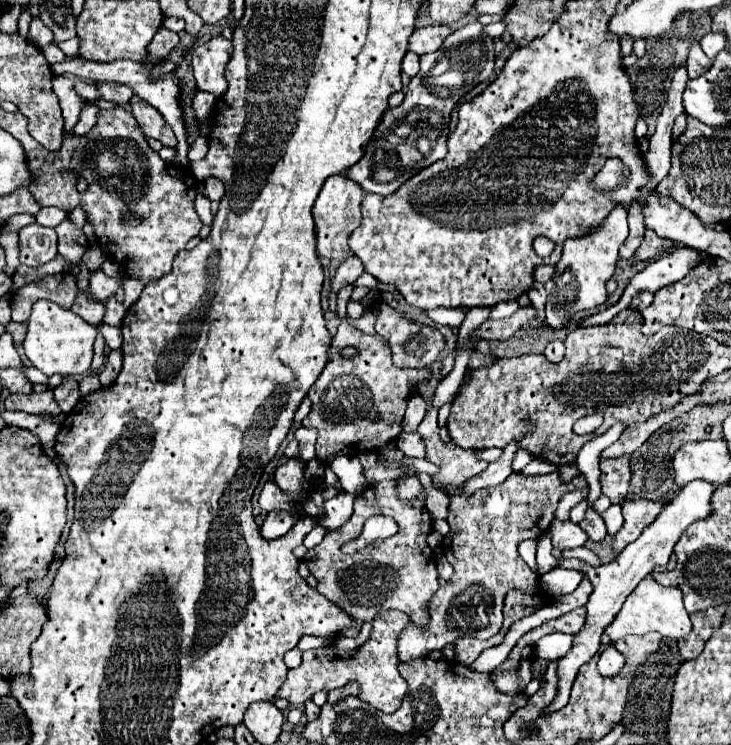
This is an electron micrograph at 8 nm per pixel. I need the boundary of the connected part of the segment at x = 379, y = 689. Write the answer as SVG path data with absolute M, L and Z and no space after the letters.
M389 610L389 612L379 612L377 620L373 620L373 630L371 638L357 650L339 650L335 644L325 646L325 648L315 648L303 652L303 662L299 668L289 670L287 680L283 688L277 692L279 698L285 698L289 704L297 706L307 702L317 690L335 690L343 688L349 682L359 682L361 692L359 698L365 700L367 704L375 706L377 710L391 714L401 706L401 700L407 692L407 684L397 672L397 636L409 624L409 616L399 612L399 610Z

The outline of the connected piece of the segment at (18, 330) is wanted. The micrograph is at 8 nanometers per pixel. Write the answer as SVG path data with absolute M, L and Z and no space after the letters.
M11 322L11 324L7 326L7 332L13 336L13 342L15 342L15 344L21 344L26 336L27 324Z

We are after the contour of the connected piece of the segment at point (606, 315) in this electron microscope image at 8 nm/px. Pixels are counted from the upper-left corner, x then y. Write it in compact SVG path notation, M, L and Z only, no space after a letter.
M677 248L677 250L657 258L653 264L649 264L645 270L641 270L635 278L631 278L629 286L625 288L625 294L621 296L621 300L617 304L605 308L603 312L599 312L599 314L595 314L591 318L587 318L583 322L583 326L607 324L615 314L619 314L621 310L625 310L629 306L631 298L639 290L657 292L659 288L685 278L699 262L701 262L701 256L697 254L697 250L691 250L691 248Z

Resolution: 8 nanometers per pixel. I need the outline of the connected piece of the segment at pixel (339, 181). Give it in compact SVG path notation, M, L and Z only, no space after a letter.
M343 174L331 176L325 180L321 194L315 200L313 206L313 220L315 220L315 236L317 236L317 254L321 258L343 262L349 256L353 256L347 240L351 232L359 226L362 220L361 203L363 200L363 188L357 186L353 180L349 180Z

